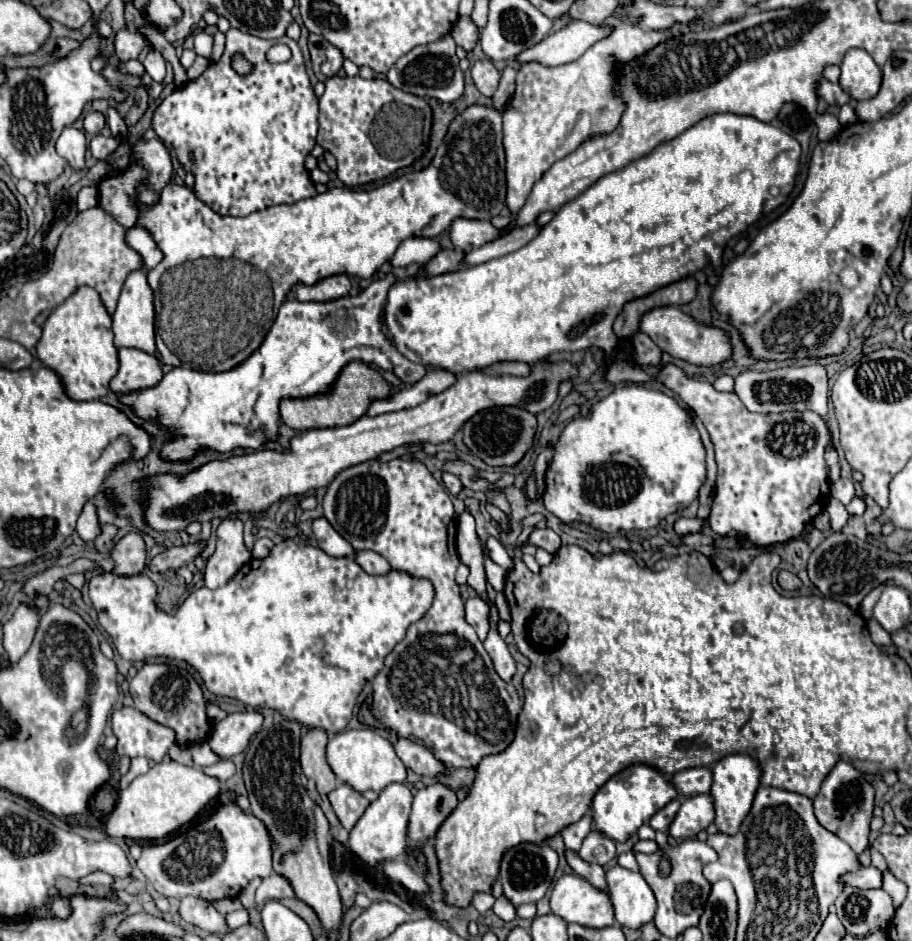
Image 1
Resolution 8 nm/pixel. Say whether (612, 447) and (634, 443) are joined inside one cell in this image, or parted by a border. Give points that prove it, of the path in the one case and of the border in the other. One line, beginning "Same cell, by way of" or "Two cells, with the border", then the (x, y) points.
Same cell, by way of (613, 446)

